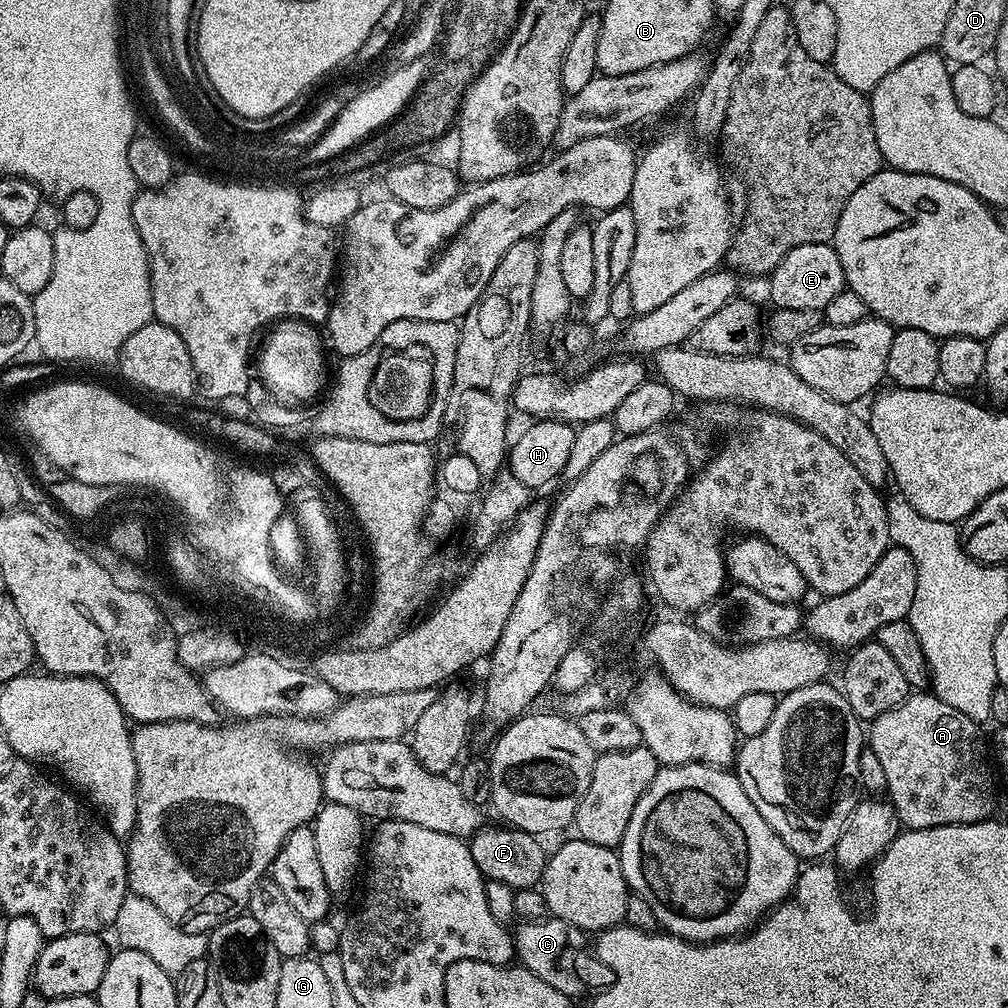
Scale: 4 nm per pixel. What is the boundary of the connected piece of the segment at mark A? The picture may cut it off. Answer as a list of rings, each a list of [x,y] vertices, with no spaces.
[[[913,691],[894,710],[878,714],[866,732],[867,747],[882,762],[886,774],[886,796],[892,801],[901,825],[905,829],[933,828],[947,824],[977,824],[989,819],[996,808],[996,776],[988,765],[990,752],[986,740],[980,737],[981,725],[966,718],[962,710],[946,706],[931,691]]]

